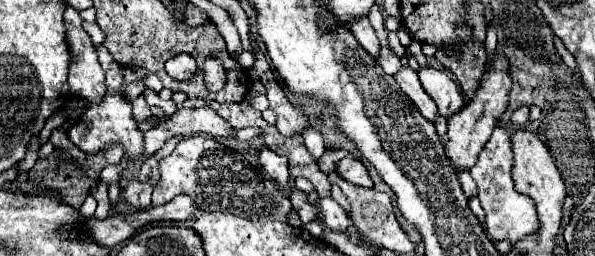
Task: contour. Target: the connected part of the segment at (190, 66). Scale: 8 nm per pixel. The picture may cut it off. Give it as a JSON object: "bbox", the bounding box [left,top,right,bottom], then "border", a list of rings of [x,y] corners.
{"bbox":[166,53,196,81],"border":[[[178,53],[166,61],[166,73],[176,81],[190,81],[196,69],[196,61],[188,53]]]}

